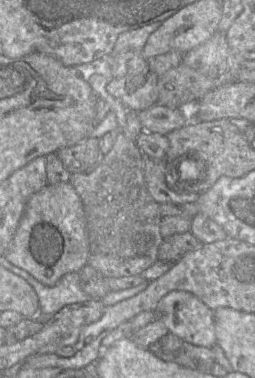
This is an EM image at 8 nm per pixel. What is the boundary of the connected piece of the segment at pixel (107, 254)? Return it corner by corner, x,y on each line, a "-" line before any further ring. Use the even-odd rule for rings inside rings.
122,131
116,132
111,150
90,172
71,174
68,183
74,188
83,204
88,238
87,264
105,278
137,276
158,260
158,250
163,242
160,233
160,205
150,195
144,179
143,154
135,142

